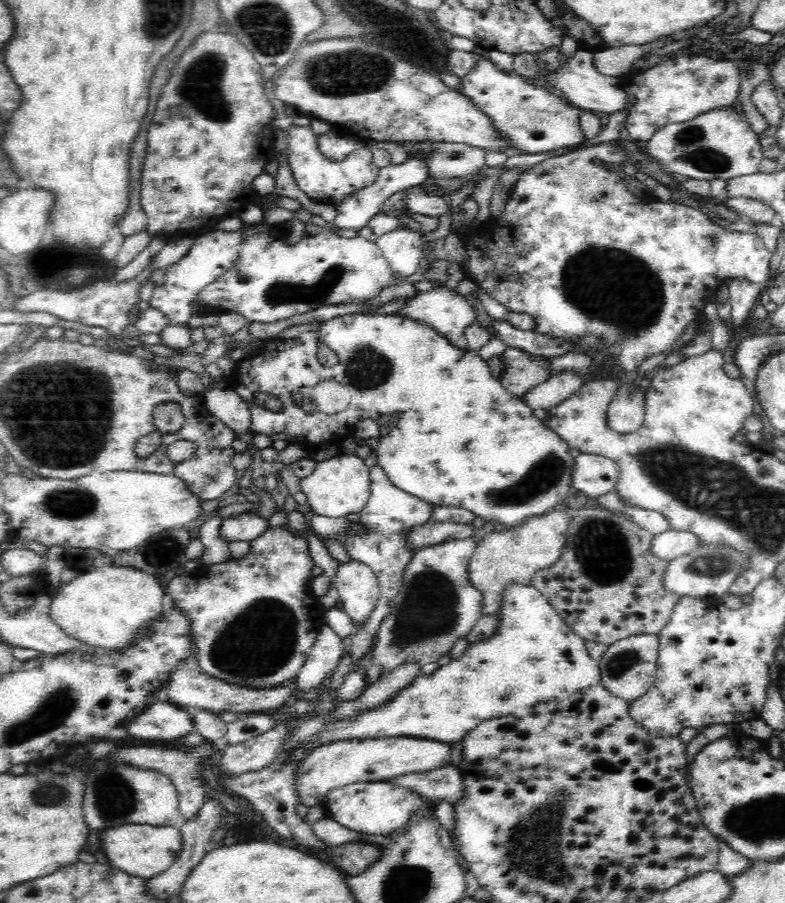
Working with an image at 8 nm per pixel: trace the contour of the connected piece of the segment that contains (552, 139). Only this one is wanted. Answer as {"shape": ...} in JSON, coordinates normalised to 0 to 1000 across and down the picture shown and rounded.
{"shape":[[[611,66],[606,75],[586,89],[586,104],[594,105],[609,121],[619,125],[632,143],[650,154],[651,169],[683,171],[684,168],[706,168],[712,164],[734,162],[745,153],[739,143],[739,120],[730,117],[721,109],[713,109],[706,103],[675,93],[673,89],[657,80],[645,80],[629,72],[624,66]]]}

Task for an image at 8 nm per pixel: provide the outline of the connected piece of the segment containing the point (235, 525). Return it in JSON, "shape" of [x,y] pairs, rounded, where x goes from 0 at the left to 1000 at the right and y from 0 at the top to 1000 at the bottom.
{"shape":[[[317,567],[306,568],[284,576],[283,583],[280,583],[280,596],[288,600],[296,600],[296,598],[321,599],[329,594],[334,594],[352,578],[353,576],[335,575]]]}

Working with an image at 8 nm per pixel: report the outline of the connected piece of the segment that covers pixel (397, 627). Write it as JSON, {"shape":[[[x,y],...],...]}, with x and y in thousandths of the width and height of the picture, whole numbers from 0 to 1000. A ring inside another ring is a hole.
{"shape":[[[601,595],[581,597],[529,608],[513,633],[512,647],[501,662],[497,678],[487,685],[478,702],[476,715],[470,720],[474,735],[487,738],[487,749],[502,743],[510,735],[530,733],[538,738],[557,733],[573,723],[583,707],[592,707],[604,695],[606,687],[617,682],[614,656],[604,651],[596,641],[596,625],[608,604]]]}

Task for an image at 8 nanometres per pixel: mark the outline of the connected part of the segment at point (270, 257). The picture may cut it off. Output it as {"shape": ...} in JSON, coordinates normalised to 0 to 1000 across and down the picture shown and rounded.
{"shape":[[[358,247],[344,248],[341,252],[310,248],[307,252],[313,259],[306,286],[296,299],[257,319],[252,332],[279,343],[307,348],[318,358],[352,357],[400,344],[418,336],[468,334],[489,319],[502,317],[510,307],[499,299],[479,268],[457,259],[438,264],[414,254],[405,259],[387,261],[380,269],[364,271],[369,257]]]}

